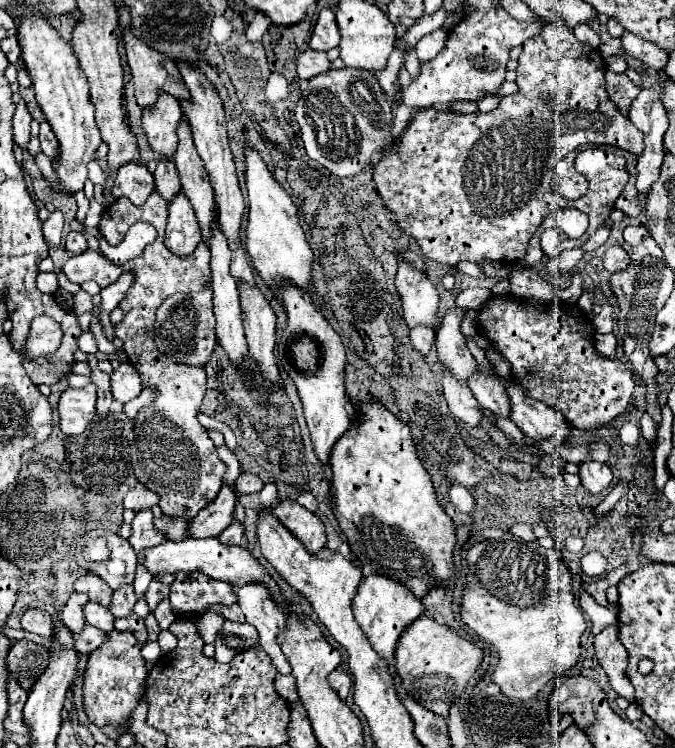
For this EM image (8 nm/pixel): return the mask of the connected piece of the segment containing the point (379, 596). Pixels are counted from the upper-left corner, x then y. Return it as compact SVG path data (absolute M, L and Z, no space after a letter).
M370 574L362 578L360 586L356 588L356 596L352 600L352 612L356 622L372 642L372 646L376 646L376 652L380 652L380 656L388 662L392 676L396 676L396 670L392 664L396 640L400 638L400 632L404 632L404 628L424 612L422 600L414 596L404 584L394 582L382 574Z

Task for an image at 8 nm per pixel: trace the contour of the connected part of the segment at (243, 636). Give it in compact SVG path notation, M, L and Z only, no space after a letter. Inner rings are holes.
M226 620L224 626L216 634L216 640L214 640L214 646L216 646L214 658L218 662L226 664L232 660L232 656L236 656L238 652L244 652L256 644L258 644L256 628L252 628L252 624Z

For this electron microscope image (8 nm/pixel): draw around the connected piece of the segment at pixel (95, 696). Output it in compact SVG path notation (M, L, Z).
M112 630L108 634L108 640L88 656L82 696L88 720L98 728L106 724L124 728L132 710L143 696L148 670L146 670L146 660L140 654L140 648L142 644L132 636L132 632Z

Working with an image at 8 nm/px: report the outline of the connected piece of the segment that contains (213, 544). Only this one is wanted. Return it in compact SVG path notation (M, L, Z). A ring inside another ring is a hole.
M188 538L188 540L182 540L182 542L162 542L160 546L156 548L150 548L146 554L144 554L144 564L146 568L156 576L156 574L164 574L164 572L178 572L178 570L202 570L206 576L212 576L214 580L222 580L222 582L228 582L228 584L236 584L236 586L244 586L244 584L250 584L250 582L258 582L262 584L268 594L272 596L272 600L282 606L286 610L286 614L292 614L296 616L298 612L290 606L290 602L282 596L278 584L272 580L272 576L260 566L260 562L242 546L226 546L222 544L218 538Z

